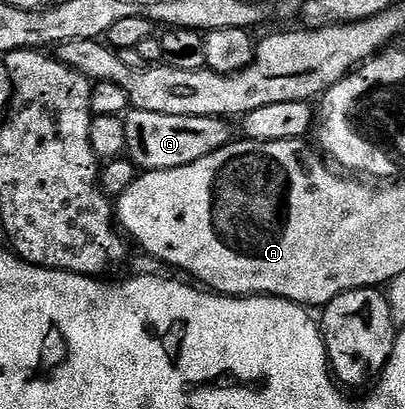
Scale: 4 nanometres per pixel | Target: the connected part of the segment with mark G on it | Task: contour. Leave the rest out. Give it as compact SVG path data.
M130 108L124 114L125 152L124 156L137 166L138 170L174 169L187 167L203 155L211 155L228 145L231 134L220 117L200 117L199 115L159 115L155 111Z

